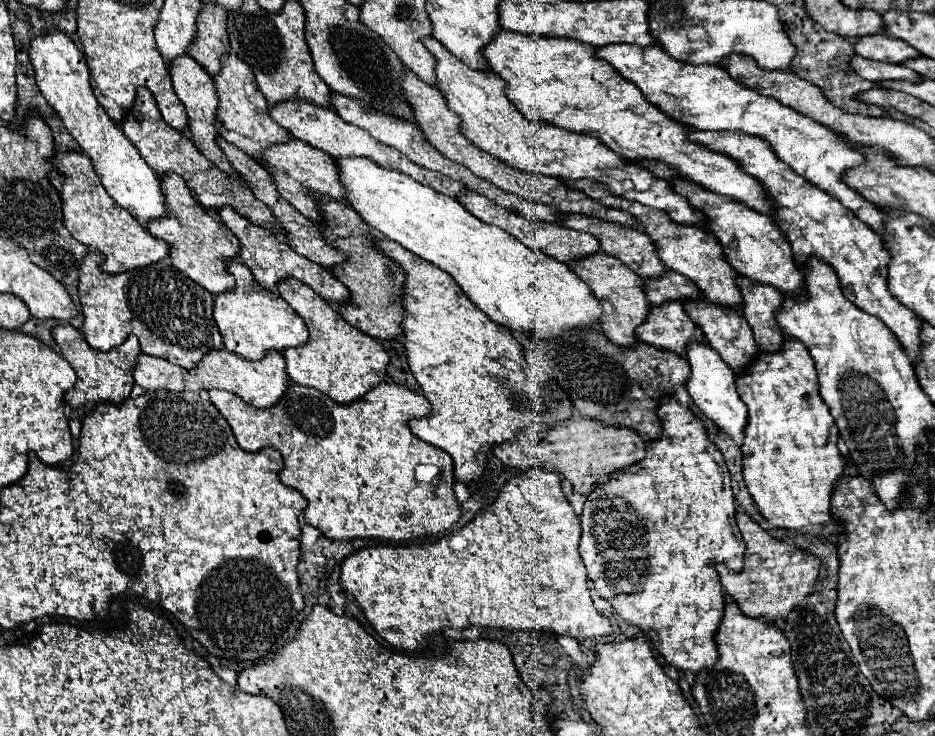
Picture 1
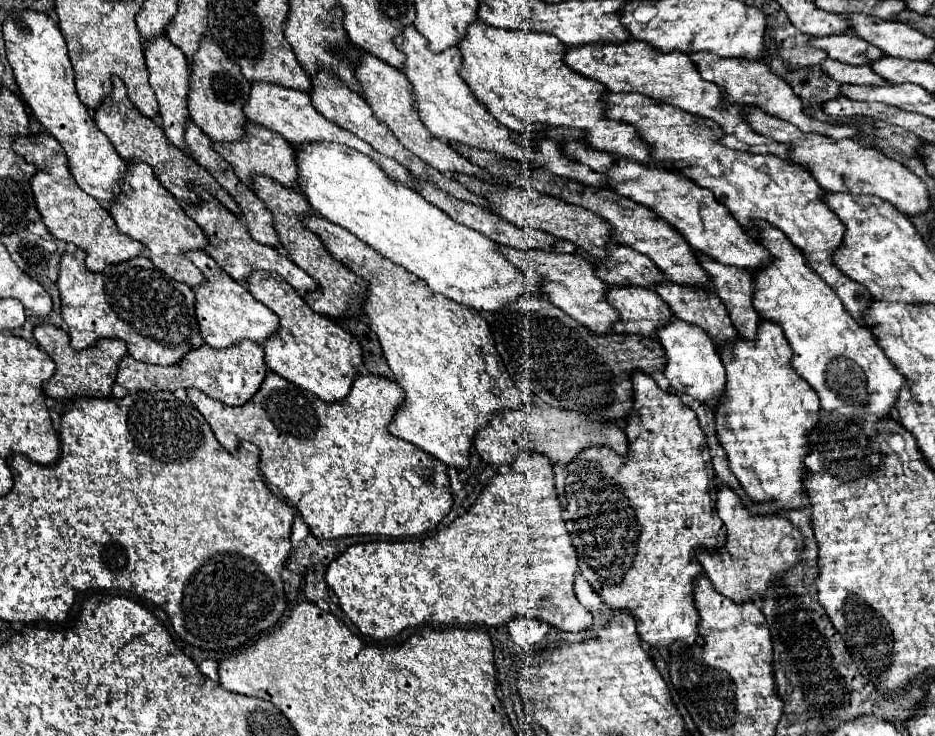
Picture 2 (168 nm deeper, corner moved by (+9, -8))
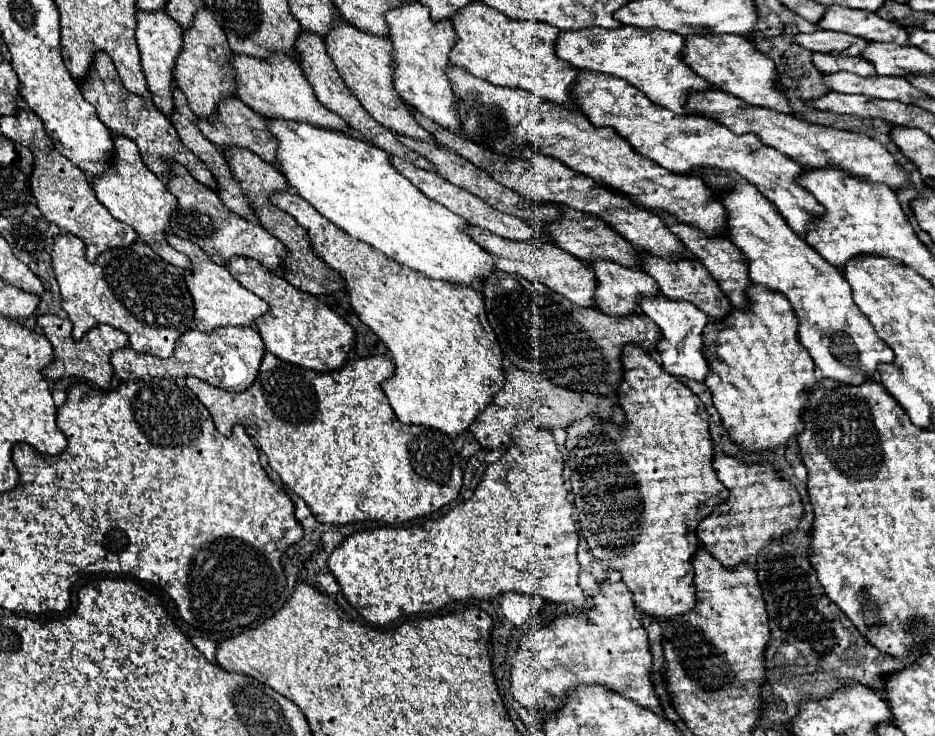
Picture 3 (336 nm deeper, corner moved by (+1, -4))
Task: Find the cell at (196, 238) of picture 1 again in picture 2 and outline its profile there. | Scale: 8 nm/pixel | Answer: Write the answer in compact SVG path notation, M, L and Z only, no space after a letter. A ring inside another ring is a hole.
M132 161L128 165L128 177L122 187L122 193L118 201L108 207L108 211L114 217L116 227L124 235L134 241L140 241L150 251L150 261L158 269L190 287L204 285L204 275L198 267L192 265L190 259L184 257L184 253L190 249L206 249L206 233L198 223L186 217L174 195L170 195L154 177L150 165L146 165L144 161Z

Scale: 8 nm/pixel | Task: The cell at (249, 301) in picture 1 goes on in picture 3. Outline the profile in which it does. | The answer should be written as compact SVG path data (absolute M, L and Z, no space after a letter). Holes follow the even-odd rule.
M166 233L166 239L176 251L182 251L192 263L190 269L184 271L184 281L186 281L192 301L194 301L196 329L212 331L216 327L226 327L226 325L254 325L254 321L268 311L266 301L262 301L258 295L250 293L238 281L234 281L234 277L228 273L228 269L210 261L210 257L206 257L206 253L202 253L202 249L198 249L198 245L190 243L186 239L180 239L172 233Z

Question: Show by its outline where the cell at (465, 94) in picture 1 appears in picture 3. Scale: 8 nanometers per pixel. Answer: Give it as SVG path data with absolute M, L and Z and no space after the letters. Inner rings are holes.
M410 3L410 5L390 9L384 17L390 29L392 61L394 61L394 89L398 91L398 95L408 105L416 107L420 113L434 119L442 127L464 135L458 123L456 109L454 109L456 97L454 97L454 91L450 89L450 79L446 77L446 67L450 65L448 53L454 47L454 39L456 39L452 21L450 19L434 21L428 9L420 3Z

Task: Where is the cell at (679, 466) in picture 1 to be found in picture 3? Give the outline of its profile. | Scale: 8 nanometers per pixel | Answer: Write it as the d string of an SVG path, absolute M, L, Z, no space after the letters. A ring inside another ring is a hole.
M628 343L622 349L622 381L616 395L624 409L626 425L618 427L600 417L584 417L584 421L574 421L568 427L566 461L578 509L578 527L592 555L622 573L622 581L632 591L636 605L650 617L670 619L690 611L696 601L690 559L698 549L698 539L692 527L698 527L712 509L728 499L728 489L718 481L712 467L714 451L704 403L636 343Z

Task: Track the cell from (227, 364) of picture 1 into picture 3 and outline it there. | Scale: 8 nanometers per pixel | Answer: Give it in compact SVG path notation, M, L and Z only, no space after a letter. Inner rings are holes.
M218 327L210 333L188 329L186 333L182 333L182 337L178 337L174 355L168 359L158 359L148 353L136 353L130 347L122 347L112 353L110 365L114 367L116 375L122 381L142 379L144 375L154 375L154 377L192 375L226 391L242 391L254 383L262 357L264 357L264 343L254 327Z

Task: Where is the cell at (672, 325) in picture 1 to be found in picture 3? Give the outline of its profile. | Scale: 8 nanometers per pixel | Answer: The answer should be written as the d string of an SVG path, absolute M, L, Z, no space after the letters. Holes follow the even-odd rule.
M584 261L598 277L598 289L594 293L596 307L606 315L630 315L636 313L640 297L658 295L656 281L642 269L626 269L614 265L614 261Z

